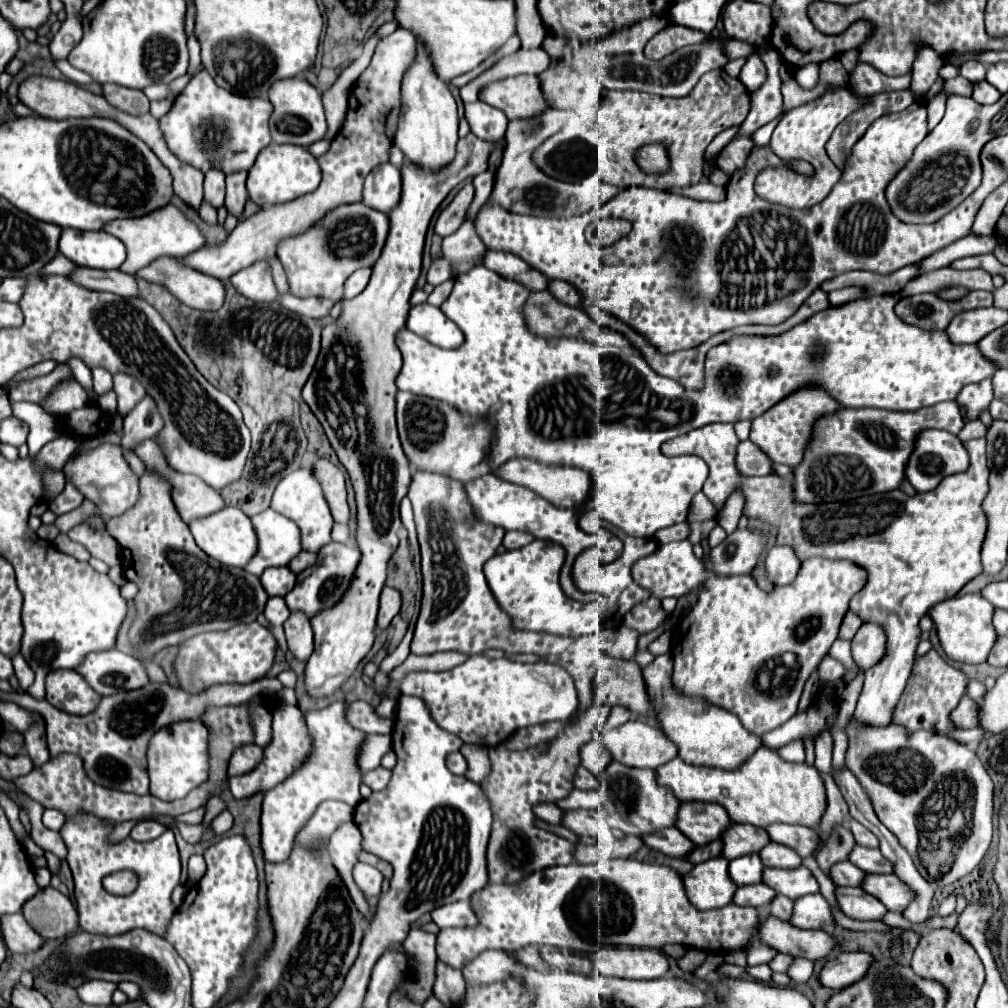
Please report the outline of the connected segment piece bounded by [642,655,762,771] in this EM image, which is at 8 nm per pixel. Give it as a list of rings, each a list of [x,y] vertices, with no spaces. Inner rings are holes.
[[[658,655],[648,667],[642,669],[642,673],[650,693],[656,697],[656,711],[658,711],[656,717],[662,725],[662,731],[666,733],[668,739],[676,743],[678,755],[692,765],[720,767],[728,771],[738,769],[742,763],[746,763],[752,757],[752,753],[758,747],[762,747],[760,737],[756,737],[754,733],[748,733],[736,715],[724,709],[718,709],[716,705],[704,699],[684,697],[676,693],[670,685],[670,669],[672,669],[672,657]]]

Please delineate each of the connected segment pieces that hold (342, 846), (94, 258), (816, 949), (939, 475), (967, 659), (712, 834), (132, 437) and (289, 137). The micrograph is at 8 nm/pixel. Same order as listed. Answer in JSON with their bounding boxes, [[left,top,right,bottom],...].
[[328,821,372,921],[60,229,126,269],[758,915,834,961],[906,429,970,493],[930,593,998,665],[676,801,732,845],[122,395,164,449],[270,77,328,147]]

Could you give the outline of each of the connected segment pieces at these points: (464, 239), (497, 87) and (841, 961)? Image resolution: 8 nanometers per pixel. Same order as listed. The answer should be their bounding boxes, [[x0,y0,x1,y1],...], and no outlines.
[[442,221,484,277],[480,79,548,119],[820,953,874,989]]

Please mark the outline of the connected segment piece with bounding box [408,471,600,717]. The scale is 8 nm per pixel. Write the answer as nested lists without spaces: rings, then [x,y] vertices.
[[[436,473],[412,475],[408,499],[414,507],[414,521],[422,551],[422,605],[412,639],[412,653],[430,655],[436,651],[458,651],[464,655],[484,653],[488,649],[502,649],[504,653],[536,653],[548,663],[560,663],[572,673],[576,691],[582,697],[582,707],[574,713],[580,715],[592,707],[594,687],[588,671],[588,661],[596,657],[598,643],[594,637],[544,637],[544,633],[512,633],[508,617],[500,613],[496,599],[486,583],[482,565],[494,557],[502,545],[504,529],[468,521],[468,499],[462,495],[460,481],[440,477]]]

